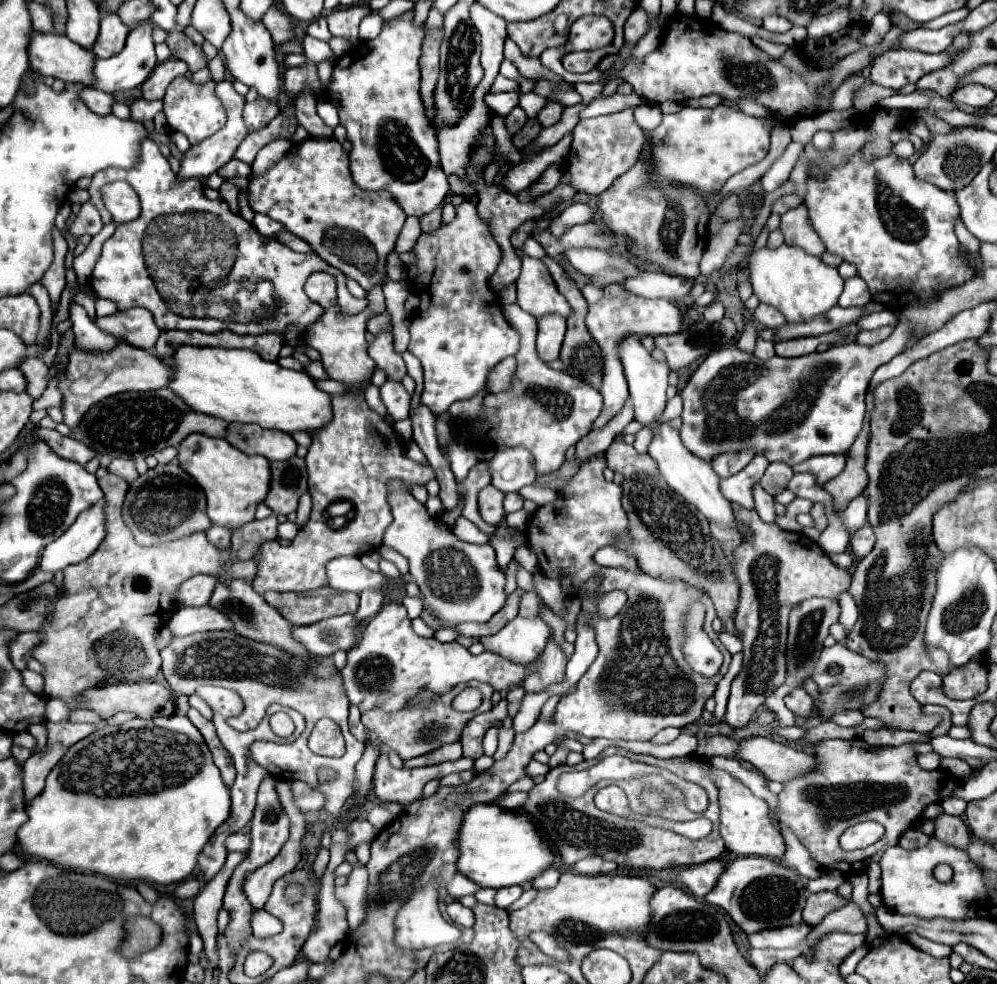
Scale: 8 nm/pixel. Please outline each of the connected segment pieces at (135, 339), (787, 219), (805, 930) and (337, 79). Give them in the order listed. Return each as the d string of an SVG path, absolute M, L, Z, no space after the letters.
M129 308L125 312L115 312L109 316L95 316L93 322L115 336L121 336L125 342L135 344L139 348L153 348L159 336L159 328L153 322L153 316L147 308Z
M803 204L781 214L779 230L783 232L785 244L789 244L789 246L799 246L813 256L821 256L825 252L821 238L817 236L817 232L813 230L813 226L807 220L807 210Z
M797 924L797 926L783 926L783 928L769 928L765 932L757 932L749 936L753 948L791 948L805 942L807 934L811 932L811 924Z
M405 12L385 22L380 34L369 42L369 51L366 54L345 54L335 62L333 78L327 86L327 94L331 94L331 100L339 108L341 124L347 128L347 138L353 142L349 162L357 186L363 190L391 192L405 210L405 214L417 218L433 212L449 192L447 176L439 164L435 128L429 124L419 96L419 58L423 36L425 28L413 24L413 12Z

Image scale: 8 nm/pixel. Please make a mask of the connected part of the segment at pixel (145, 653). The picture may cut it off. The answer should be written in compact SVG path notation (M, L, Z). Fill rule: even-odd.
M107 472L99 480L99 486L105 492L105 500L107 500L107 508L105 508L107 536L103 538L101 546L87 560L63 570L65 592L55 602L53 614L47 616L47 620L39 628L39 632L43 634L43 642L33 652L33 658L37 658L41 664L45 664L45 674L43 674L45 696L61 698L61 700L69 702L69 706L73 706L73 708L77 708L77 698L83 690L89 690L89 688L95 688L101 684L121 684L125 680L141 682L141 680L155 678L157 670L161 668L161 656L155 646L155 632L169 620L171 612L175 610L173 600L175 600L175 592L181 582L185 582L187 578L191 578L195 574L213 574L213 576L217 576L219 582L229 582L233 578L243 578L243 580L253 582L253 578L257 574L257 558L247 560L247 562L239 560L233 564L231 572L223 572L221 562L229 560L231 552L219 550L213 544L209 544L205 532L195 532L181 540L173 540L173 542L165 542L165 544L157 544L157 546L149 546L149 548L139 546L121 516L121 508L125 502L125 492L129 490L129 482L117 474Z

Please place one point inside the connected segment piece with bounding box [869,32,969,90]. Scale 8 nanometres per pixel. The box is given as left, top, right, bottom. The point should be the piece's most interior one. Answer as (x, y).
(901, 67)

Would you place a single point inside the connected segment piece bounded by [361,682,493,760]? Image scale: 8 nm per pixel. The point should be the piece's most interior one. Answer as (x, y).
(421, 729)

